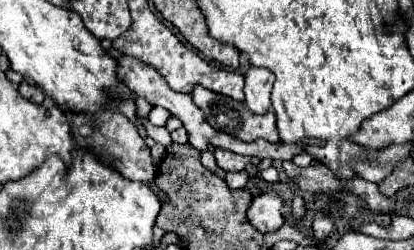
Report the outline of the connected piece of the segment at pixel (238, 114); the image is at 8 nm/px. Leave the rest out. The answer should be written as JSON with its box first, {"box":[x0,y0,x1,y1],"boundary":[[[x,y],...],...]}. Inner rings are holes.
{"box":[191,85,279,143],"boundary":[[[201,85],[193,89],[191,97],[195,105],[205,113],[209,125],[215,127],[217,131],[229,133],[231,137],[241,141],[255,141],[259,137],[267,139],[269,143],[279,141],[273,110],[255,117],[245,103],[225,97],[221,93],[213,93]]]}

